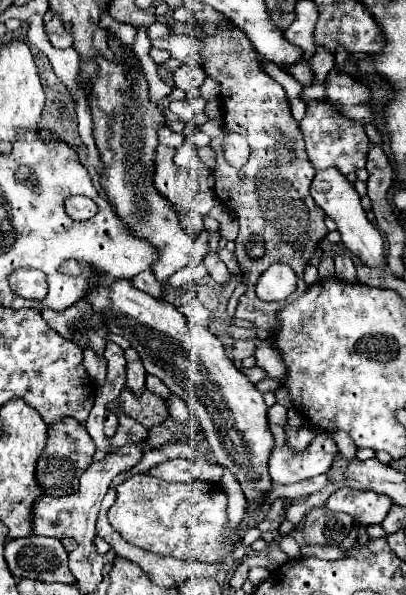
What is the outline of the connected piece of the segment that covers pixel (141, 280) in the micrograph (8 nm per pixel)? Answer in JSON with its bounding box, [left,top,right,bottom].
[131,272,163,298]

